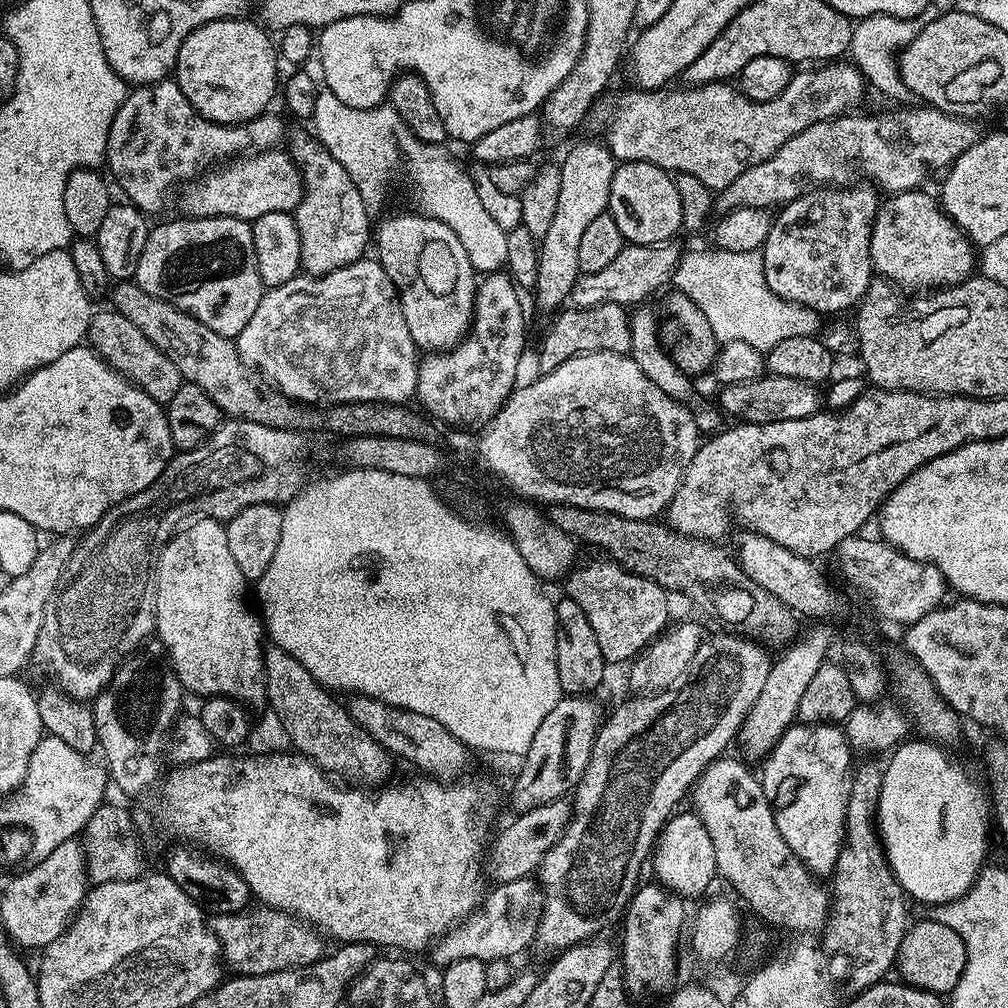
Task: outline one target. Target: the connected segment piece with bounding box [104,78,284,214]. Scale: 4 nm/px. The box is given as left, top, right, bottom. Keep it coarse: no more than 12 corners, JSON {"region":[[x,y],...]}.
{"region":[[175,79],[129,91],[106,168],[127,203],[164,212],[178,189],[275,149],[272,115],[215,124]]}

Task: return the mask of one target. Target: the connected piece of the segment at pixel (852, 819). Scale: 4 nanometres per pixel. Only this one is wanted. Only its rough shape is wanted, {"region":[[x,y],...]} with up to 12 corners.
{"region":[[882,768],[852,773],[830,877],[825,953],[852,952],[853,993],[897,963],[910,923],[878,847]]}

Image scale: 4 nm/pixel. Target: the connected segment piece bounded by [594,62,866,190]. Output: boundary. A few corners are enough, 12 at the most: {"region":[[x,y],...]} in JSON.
{"region":[[852,62],[766,102],[731,83],[635,90],[595,109],[617,162],[719,190],[845,115]]}

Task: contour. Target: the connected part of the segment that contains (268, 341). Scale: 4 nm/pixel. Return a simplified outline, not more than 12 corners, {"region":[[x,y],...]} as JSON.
{"region":[[379,259],[265,291],[234,340],[312,406],[407,405],[418,349]]}

